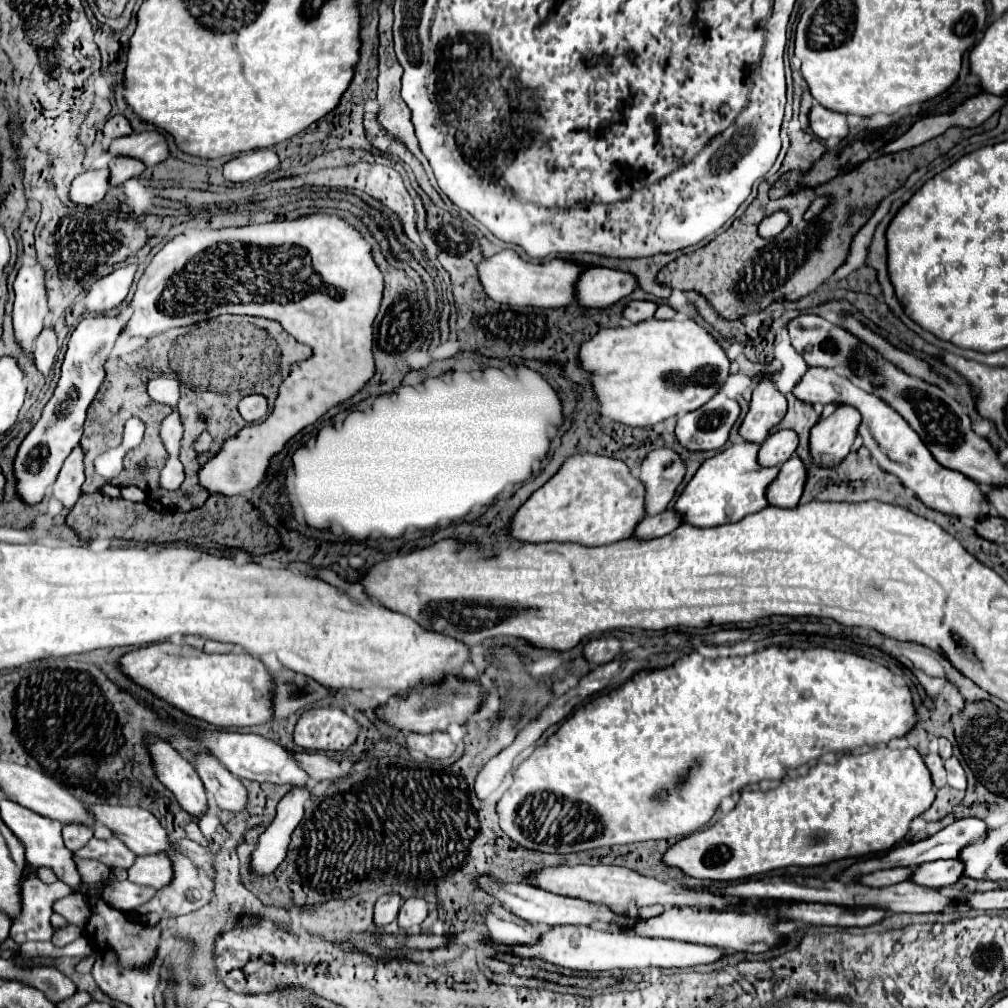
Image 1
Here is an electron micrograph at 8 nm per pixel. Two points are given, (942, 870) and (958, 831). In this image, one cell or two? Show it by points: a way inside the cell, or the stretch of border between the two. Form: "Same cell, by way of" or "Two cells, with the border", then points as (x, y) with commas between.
Two cells, with the border (913, 868), (918, 867), (918, 865), (922, 865), (922, 863), (939, 861), (940, 859), (946, 860), (958, 858)

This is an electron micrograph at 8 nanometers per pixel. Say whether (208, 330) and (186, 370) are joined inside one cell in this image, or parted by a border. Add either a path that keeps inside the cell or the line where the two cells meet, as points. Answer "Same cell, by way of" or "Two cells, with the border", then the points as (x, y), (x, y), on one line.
Same cell, by way of (193, 348)

